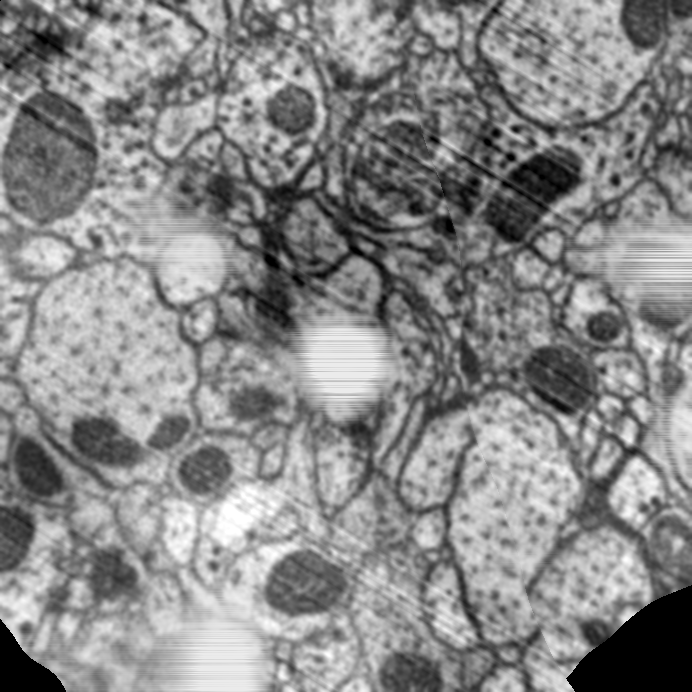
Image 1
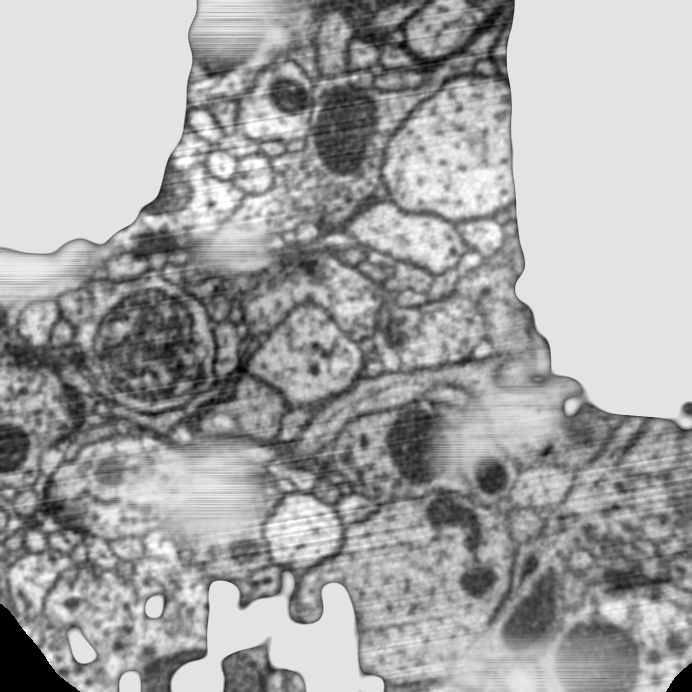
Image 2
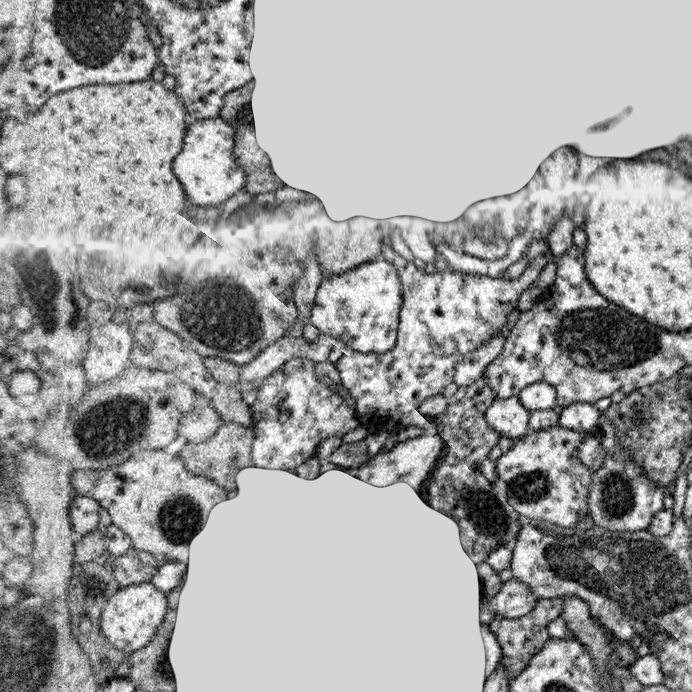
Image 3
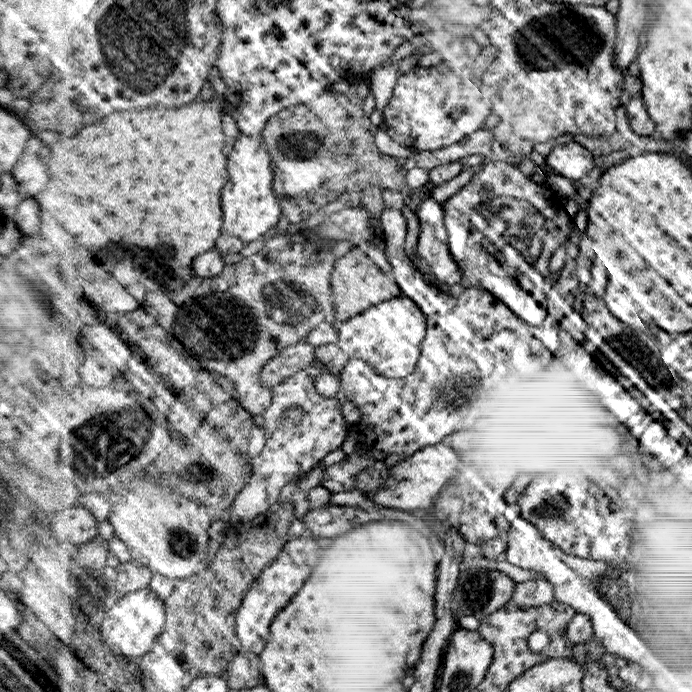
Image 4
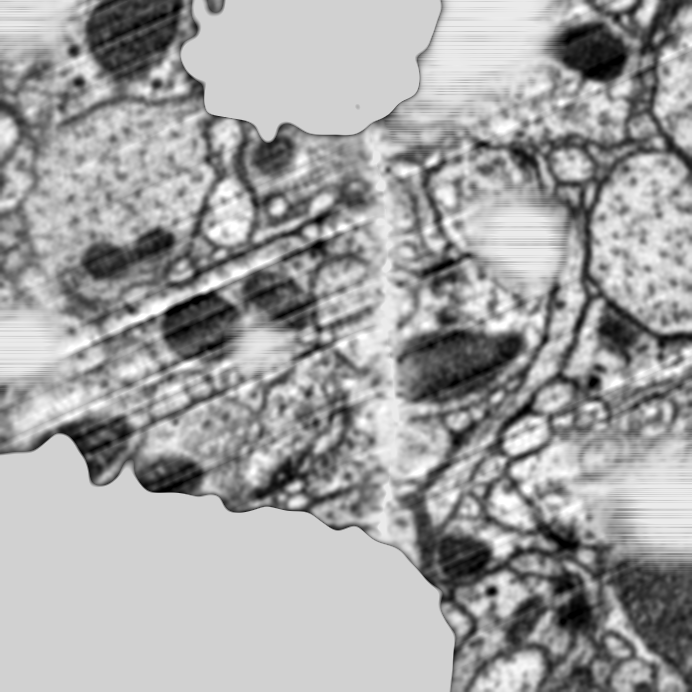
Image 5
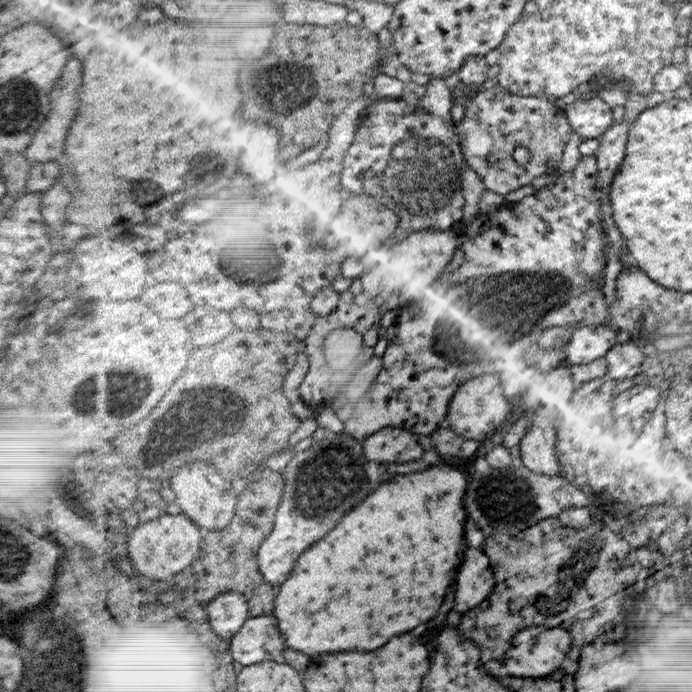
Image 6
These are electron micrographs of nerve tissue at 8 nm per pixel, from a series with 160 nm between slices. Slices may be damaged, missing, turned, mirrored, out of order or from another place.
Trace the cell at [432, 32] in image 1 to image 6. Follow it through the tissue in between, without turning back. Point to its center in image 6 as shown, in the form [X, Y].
[590, 117]

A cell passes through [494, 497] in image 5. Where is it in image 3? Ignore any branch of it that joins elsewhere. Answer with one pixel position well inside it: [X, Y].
[647, 582]

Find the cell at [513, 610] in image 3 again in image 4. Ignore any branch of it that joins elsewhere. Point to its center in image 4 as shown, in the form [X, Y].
[536, 592]

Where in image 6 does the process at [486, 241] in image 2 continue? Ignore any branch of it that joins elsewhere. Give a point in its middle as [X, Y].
[395, 445]

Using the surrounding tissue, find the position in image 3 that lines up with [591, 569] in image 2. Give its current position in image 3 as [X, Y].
[23, 329]

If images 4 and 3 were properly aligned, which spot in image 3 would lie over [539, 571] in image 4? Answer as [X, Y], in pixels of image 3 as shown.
[535, 562]

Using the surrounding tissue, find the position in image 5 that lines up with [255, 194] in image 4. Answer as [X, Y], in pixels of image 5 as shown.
[244, 194]

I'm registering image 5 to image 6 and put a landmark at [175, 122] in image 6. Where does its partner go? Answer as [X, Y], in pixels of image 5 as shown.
[124, 192]

